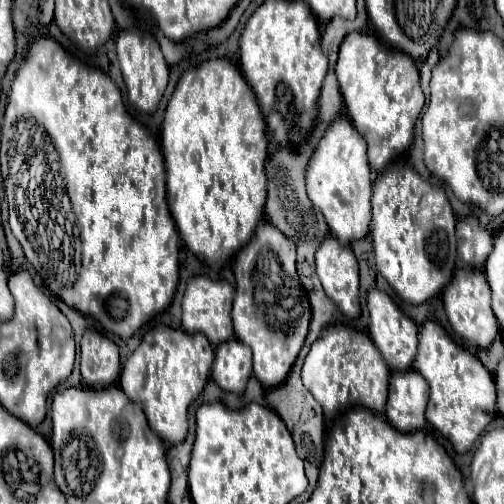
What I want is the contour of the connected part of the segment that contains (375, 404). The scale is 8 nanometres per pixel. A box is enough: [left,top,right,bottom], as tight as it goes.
[303,325,389,419]

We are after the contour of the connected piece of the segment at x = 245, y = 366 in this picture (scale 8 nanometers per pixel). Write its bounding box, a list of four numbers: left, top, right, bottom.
[211,339,251,395]

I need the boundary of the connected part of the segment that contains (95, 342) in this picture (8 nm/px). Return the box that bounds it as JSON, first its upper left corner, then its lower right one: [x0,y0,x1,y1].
[81,329,119,387]

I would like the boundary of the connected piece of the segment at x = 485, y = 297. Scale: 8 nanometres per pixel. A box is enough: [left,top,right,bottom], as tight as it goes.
[443,269,499,349]

